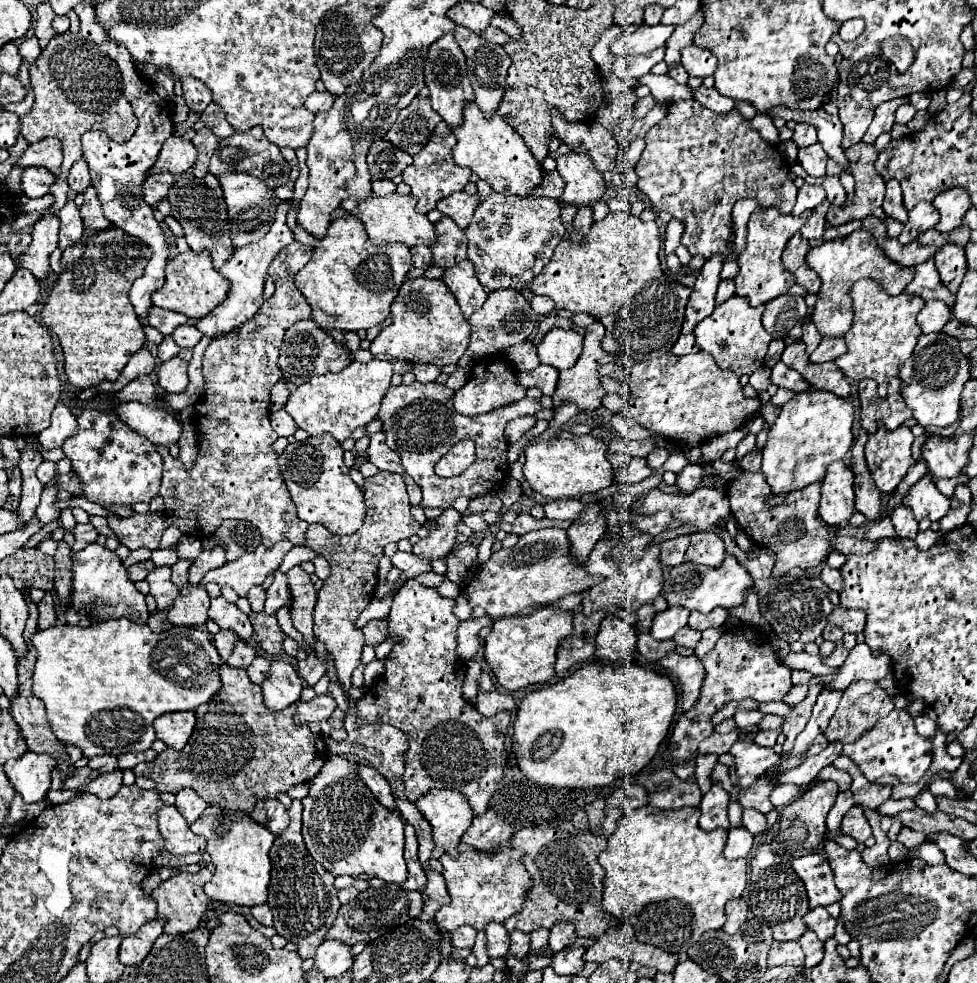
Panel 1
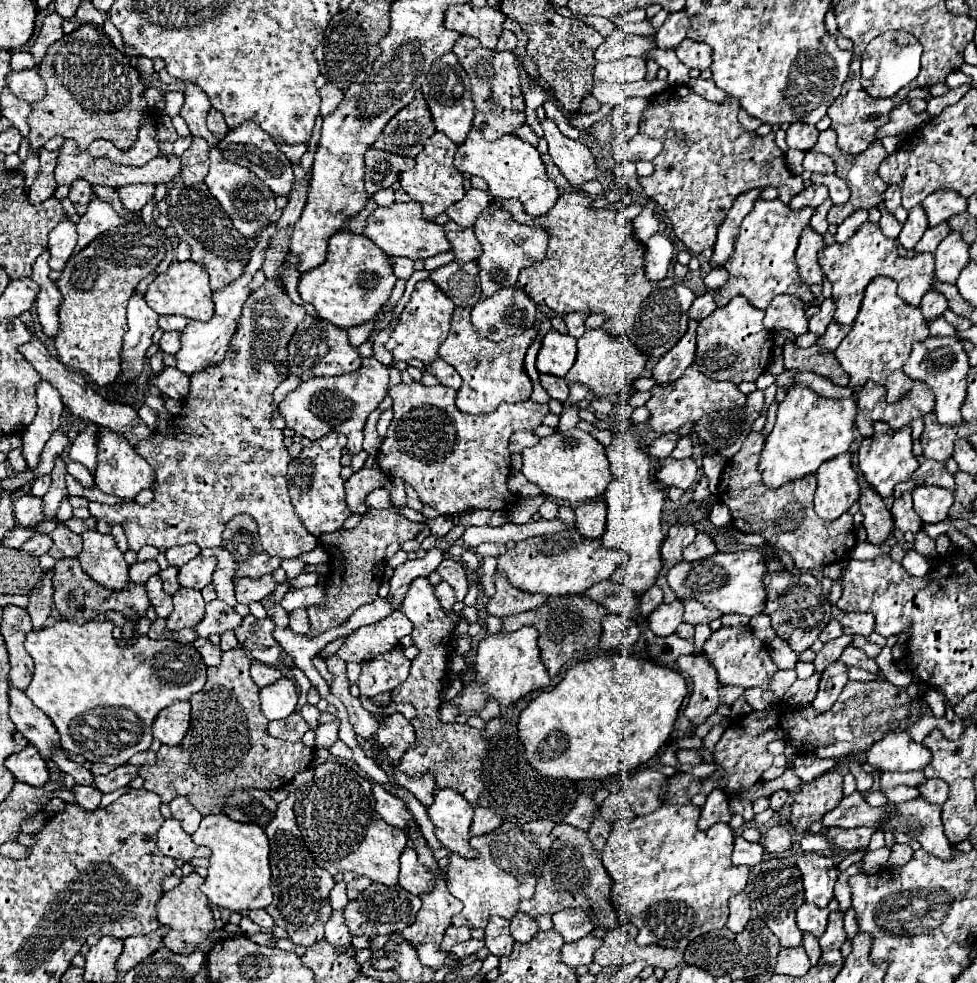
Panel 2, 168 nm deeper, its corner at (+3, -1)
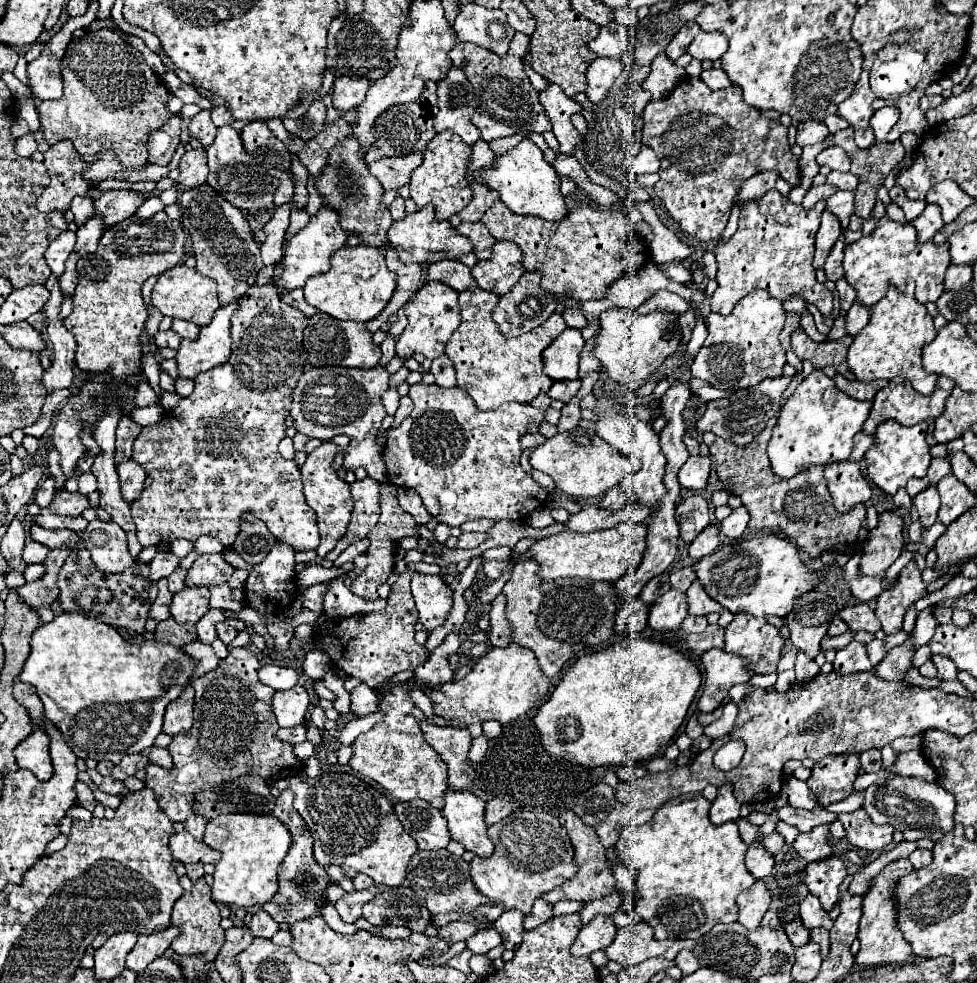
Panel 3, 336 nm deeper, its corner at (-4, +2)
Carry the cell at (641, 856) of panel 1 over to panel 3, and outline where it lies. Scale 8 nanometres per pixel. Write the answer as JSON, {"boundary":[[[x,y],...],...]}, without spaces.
{"boundary":[[[701,794],[676,798],[658,807],[648,823],[624,827],[620,833],[616,853],[624,859],[624,865],[632,865],[636,869],[640,893],[636,911],[654,929],[656,939],[700,939],[718,923],[734,923],[738,919],[736,895],[756,881],[744,865],[748,845],[740,839],[738,825],[734,821],[712,825],[708,819],[710,805],[712,803]]]}

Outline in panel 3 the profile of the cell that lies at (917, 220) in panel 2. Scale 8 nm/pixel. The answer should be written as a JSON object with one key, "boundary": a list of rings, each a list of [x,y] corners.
{"boundary":[[[934,203],[926,205],[924,213],[916,221],[912,221],[912,225],[918,231],[918,241],[920,243],[930,241],[944,227],[944,221],[942,221],[942,215],[940,215],[940,207],[934,205]]]}

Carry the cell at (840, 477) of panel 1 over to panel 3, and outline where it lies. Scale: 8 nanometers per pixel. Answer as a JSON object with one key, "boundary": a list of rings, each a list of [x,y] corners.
{"boundary":[[[856,459],[836,461],[824,467],[824,477],[832,493],[832,501],[840,513],[846,513],[856,503],[866,503],[872,495],[868,481],[862,477]]]}

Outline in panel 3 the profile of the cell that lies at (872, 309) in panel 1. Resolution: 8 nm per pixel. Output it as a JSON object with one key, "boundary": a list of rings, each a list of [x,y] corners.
{"boundary":[[[890,287],[886,297],[872,307],[870,323],[854,337],[854,343],[848,349],[848,365],[858,381],[868,383],[874,379],[904,377],[918,393],[932,395],[936,389],[938,375],[924,371],[922,347],[934,337],[934,321],[928,315],[926,307],[914,299],[914,293],[898,293],[896,287]]]}

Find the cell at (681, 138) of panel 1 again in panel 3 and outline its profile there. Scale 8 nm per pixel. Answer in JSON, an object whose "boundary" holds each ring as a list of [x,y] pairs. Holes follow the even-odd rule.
{"boundary":[[[684,77],[666,99],[650,101],[644,109],[642,145],[650,147],[662,163],[658,171],[660,181],[654,185],[654,193],[666,205],[672,219],[698,241],[710,241],[722,235],[730,217],[734,195],[742,187],[742,181],[750,179],[752,175],[760,171],[778,171],[782,179],[786,179],[790,185],[800,183],[798,159],[792,155],[786,135],[788,135],[788,127],[784,127],[780,121],[772,121],[764,117],[758,109],[744,103],[742,89],[738,85],[730,85],[726,89],[714,91],[708,85],[704,85],[700,77]],[[698,159],[722,159],[722,165],[712,173],[692,175],[680,169],[678,163],[674,163],[674,161],[698,161]]]}

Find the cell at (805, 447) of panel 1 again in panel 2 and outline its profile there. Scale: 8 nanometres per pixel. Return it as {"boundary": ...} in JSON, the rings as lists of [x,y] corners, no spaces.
{"boundary":[[[791,386],[785,400],[779,404],[775,428],[767,436],[761,452],[759,468],[763,484],[767,488],[779,488],[787,482],[801,480],[807,474],[815,474],[823,462],[847,452],[853,442],[855,416],[857,404],[853,398],[821,398],[805,386]]]}

